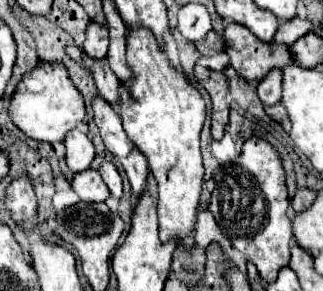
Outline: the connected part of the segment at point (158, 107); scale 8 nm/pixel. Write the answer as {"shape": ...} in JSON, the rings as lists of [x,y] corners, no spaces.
{"shape":[[[138,28],[138,32],[128,30],[126,46],[128,64],[134,68],[134,84],[126,88],[126,84],[120,82],[120,118],[128,138],[148,158],[150,172],[158,180],[160,238],[182,240],[192,236],[198,212],[204,176],[200,132],[206,120],[206,106],[188,76],[182,70],[176,70],[166,52],[158,48],[158,40],[154,40],[152,32],[146,32],[146,28]]]}

